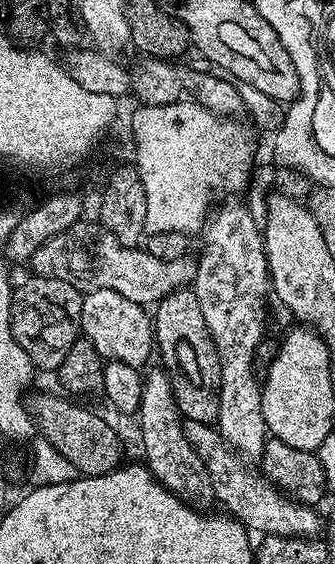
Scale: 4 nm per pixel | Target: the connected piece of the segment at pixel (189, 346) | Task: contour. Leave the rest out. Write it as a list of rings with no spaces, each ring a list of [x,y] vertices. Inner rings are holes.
[[[195,290],[175,291],[155,304],[154,347],[157,352],[160,350],[162,370],[168,375],[181,416],[215,424],[220,404],[220,362]]]

